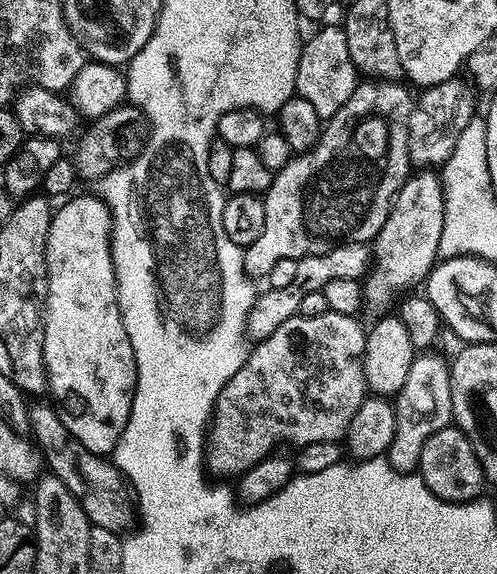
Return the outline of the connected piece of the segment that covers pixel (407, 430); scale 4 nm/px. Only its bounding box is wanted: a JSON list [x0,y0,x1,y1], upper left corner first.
[386,352,452,474]

